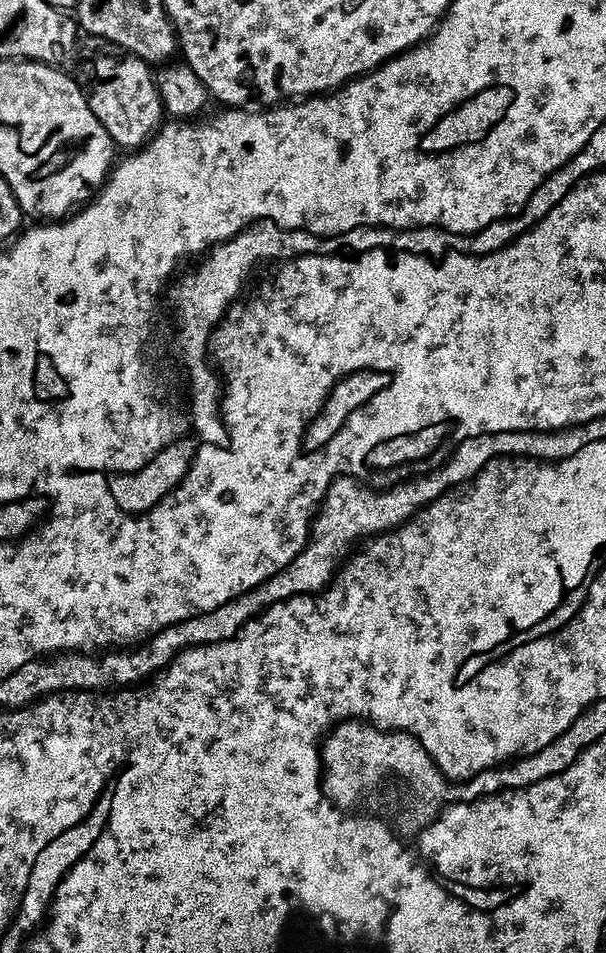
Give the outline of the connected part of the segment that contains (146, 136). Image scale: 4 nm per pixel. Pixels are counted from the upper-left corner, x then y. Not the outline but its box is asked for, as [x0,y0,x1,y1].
[78,43,166,150]

